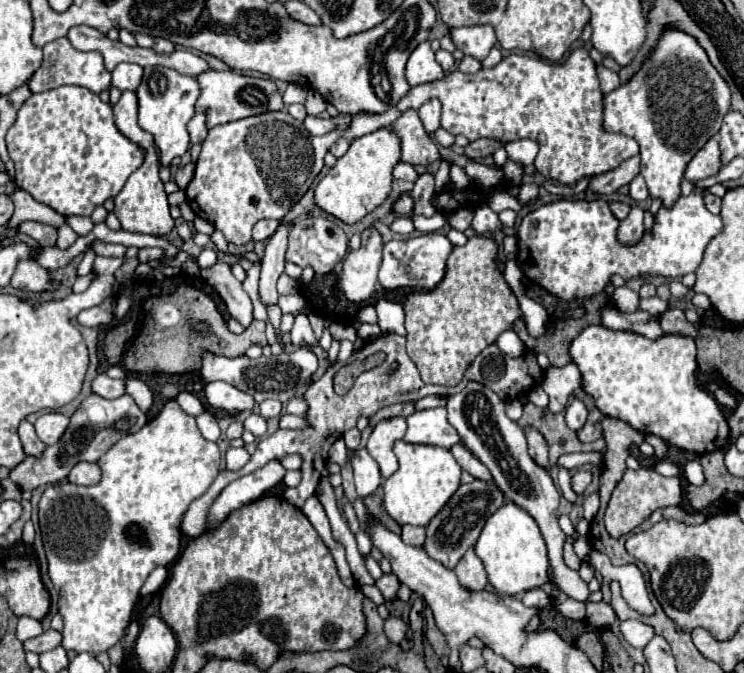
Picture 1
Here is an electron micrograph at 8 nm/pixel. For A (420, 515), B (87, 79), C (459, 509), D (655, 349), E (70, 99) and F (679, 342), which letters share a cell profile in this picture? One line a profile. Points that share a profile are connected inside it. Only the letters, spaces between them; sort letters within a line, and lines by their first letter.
A
B
C
D F
E

